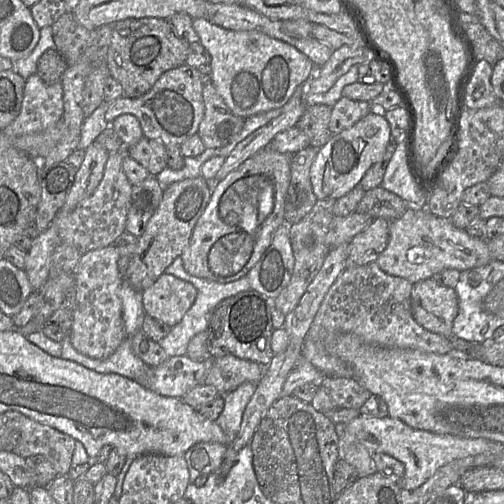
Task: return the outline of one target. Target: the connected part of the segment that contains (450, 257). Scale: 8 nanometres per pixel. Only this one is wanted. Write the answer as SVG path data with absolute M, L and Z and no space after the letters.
M409 207L401 218L390 221L387 247L376 262L385 273L407 279L414 284L421 280L433 278L435 274L445 269L464 271L484 266L492 260L486 239L470 236L465 230L457 228L450 219L434 215L426 207Z

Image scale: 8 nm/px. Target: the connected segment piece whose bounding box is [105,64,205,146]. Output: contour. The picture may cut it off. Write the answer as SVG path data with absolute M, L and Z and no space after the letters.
M183 64L163 73L153 87L142 96L136 98L121 96L106 103L105 120L111 124L122 114L132 114L139 120L145 137L157 140L163 145L180 146L198 133L205 109L203 87L198 68Z

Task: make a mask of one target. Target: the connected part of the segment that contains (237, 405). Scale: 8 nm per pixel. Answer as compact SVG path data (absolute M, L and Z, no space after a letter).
M244 382L235 390L223 395L225 405L215 422L227 435L236 437L238 434L244 410L255 392L256 385L254 382Z

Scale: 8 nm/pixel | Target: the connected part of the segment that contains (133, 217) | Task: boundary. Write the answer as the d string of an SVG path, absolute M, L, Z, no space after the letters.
M151 175L141 183L132 186L125 232L137 238L143 234L149 219L161 202L163 189L156 177Z

